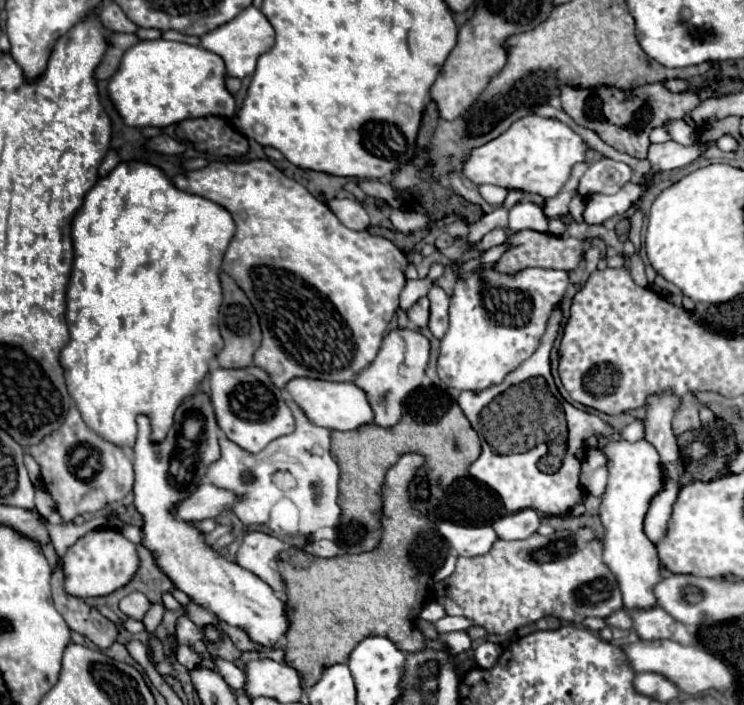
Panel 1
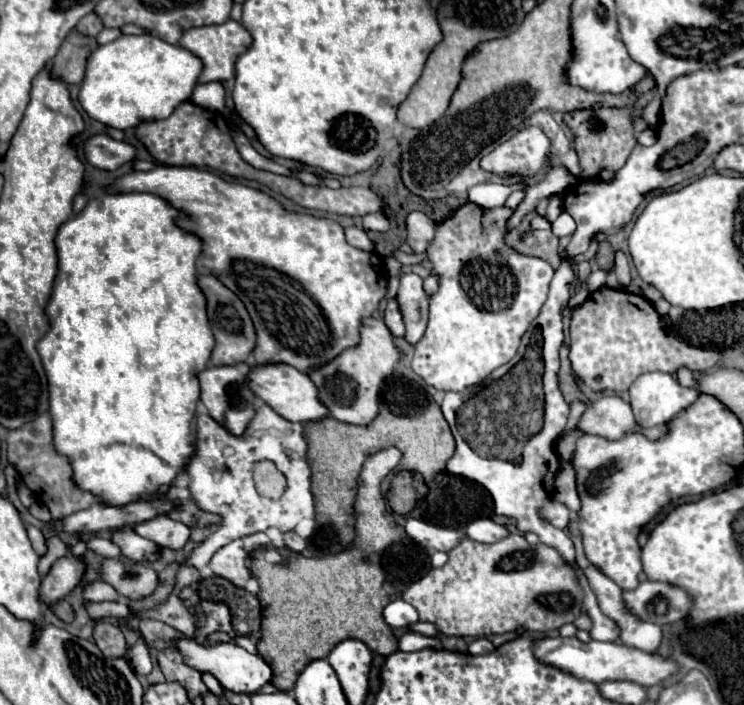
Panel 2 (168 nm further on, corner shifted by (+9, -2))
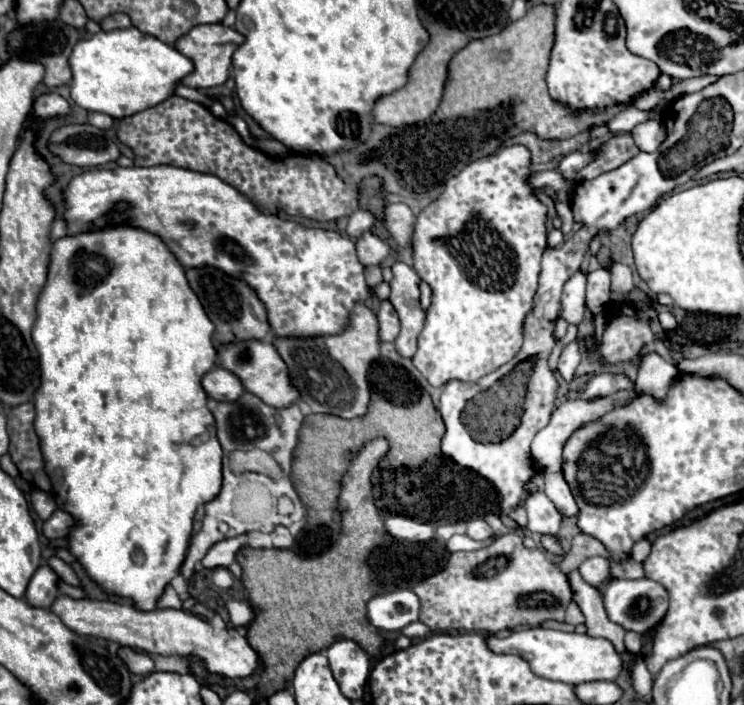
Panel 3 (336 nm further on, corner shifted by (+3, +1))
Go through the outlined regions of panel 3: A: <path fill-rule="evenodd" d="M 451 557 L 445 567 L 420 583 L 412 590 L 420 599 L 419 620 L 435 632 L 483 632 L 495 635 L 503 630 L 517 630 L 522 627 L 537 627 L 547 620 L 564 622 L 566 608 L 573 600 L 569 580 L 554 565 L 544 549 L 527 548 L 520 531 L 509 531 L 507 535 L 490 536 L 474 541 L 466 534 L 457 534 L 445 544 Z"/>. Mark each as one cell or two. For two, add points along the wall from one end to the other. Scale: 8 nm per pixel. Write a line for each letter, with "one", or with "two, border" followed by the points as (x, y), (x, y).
A: two, border (496, 536), (485, 547), (476, 550), (451, 552)

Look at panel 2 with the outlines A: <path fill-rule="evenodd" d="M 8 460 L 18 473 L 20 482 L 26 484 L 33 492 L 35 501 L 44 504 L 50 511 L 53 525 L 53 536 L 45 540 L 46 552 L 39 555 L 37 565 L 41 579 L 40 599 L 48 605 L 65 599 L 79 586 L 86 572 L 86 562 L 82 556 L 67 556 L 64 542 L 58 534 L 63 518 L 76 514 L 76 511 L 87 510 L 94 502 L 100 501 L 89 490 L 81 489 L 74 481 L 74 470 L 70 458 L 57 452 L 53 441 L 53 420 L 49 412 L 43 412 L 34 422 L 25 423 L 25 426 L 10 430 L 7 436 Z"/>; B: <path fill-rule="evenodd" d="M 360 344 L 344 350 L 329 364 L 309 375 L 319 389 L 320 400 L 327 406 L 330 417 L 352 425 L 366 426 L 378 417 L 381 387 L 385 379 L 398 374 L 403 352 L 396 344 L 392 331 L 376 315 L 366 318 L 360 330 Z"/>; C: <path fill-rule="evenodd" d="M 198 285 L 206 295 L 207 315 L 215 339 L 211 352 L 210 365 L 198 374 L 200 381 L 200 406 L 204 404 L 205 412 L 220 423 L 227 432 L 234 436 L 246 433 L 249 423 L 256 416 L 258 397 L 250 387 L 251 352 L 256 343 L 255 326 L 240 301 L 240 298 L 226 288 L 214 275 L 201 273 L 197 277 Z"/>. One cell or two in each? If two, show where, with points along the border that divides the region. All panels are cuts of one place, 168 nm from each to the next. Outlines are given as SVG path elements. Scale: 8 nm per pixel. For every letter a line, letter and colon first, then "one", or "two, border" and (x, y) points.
A: two, border (66, 556), (60, 557), (42, 578)
B: one
C: two, border (249, 362), (241, 361), (233, 365), (210, 364)

